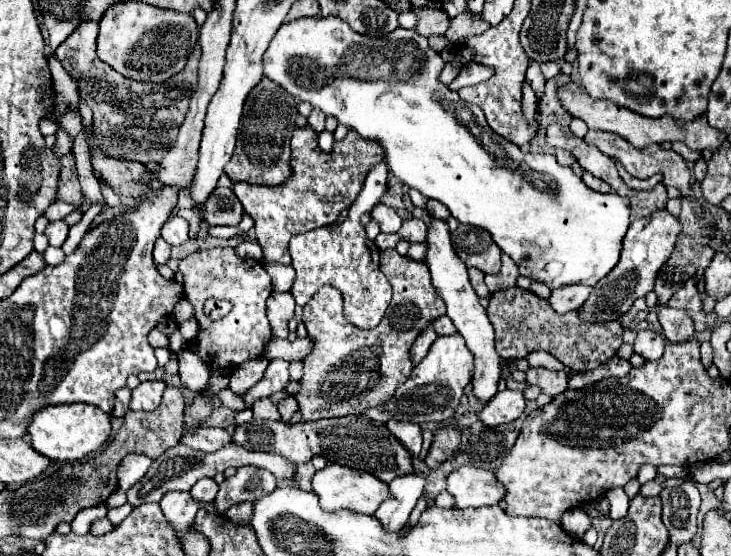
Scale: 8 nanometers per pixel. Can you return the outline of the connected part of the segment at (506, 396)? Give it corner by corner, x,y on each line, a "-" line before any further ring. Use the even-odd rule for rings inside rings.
504,390
498,392
480,412
480,420
484,426
492,428
492,426
500,426
504,422
512,422
516,418
522,416
524,412
524,396
522,392
512,392
512,390

